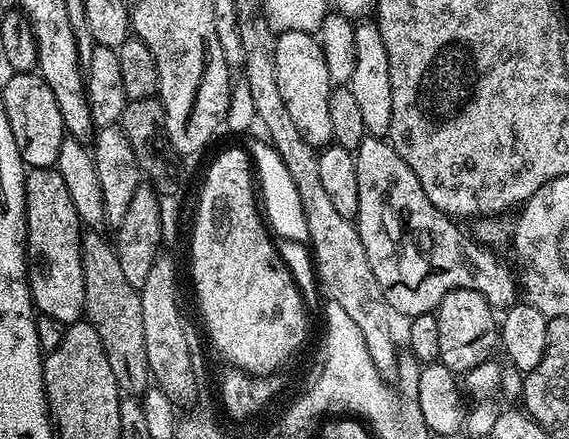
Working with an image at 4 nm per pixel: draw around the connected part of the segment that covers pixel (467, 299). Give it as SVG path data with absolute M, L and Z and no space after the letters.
M459 288L447 292L435 311L439 324L439 362L452 374L463 376L471 368L490 361L499 346L499 318L494 307L479 292Z

